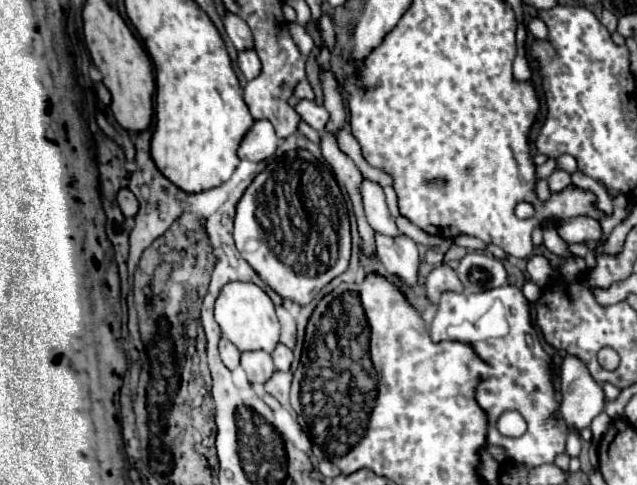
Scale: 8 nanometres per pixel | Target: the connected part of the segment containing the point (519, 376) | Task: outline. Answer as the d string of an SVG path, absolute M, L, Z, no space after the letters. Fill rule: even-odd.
M506 284L502 288L492 288L490 292L480 294L444 292L430 326L430 338L432 342L464 342L472 346L478 358L494 370L490 378L478 382L474 398L488 418L486 444L504 448L504 462L540 466L554 462L554 458L564 452L566 424L562 420L548 420L550 414L558 410L550 370L552 358L538 342L538 332L530 320L528 300L520 288ZM528 334L532 334L532 348L526 340ZM506 410L518 410L526 420L528 428L520 438L508 438L496 430L496 420Z

